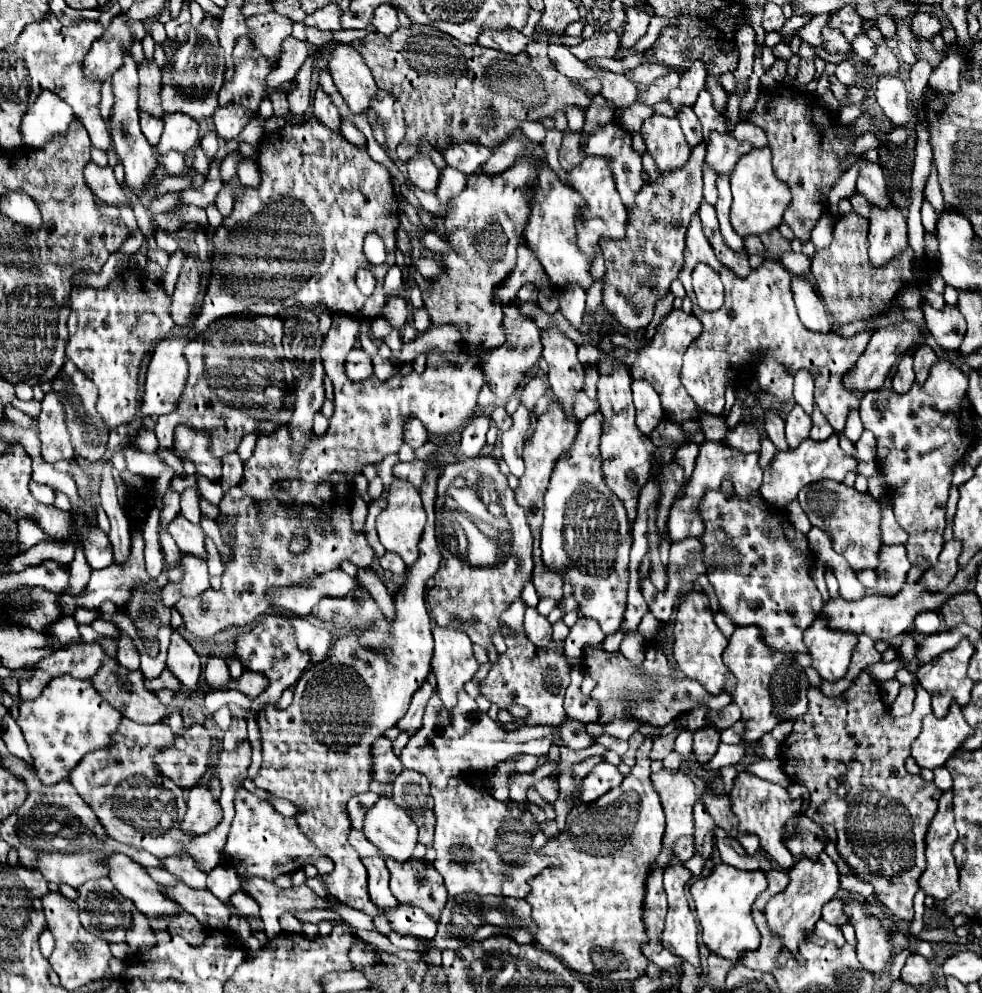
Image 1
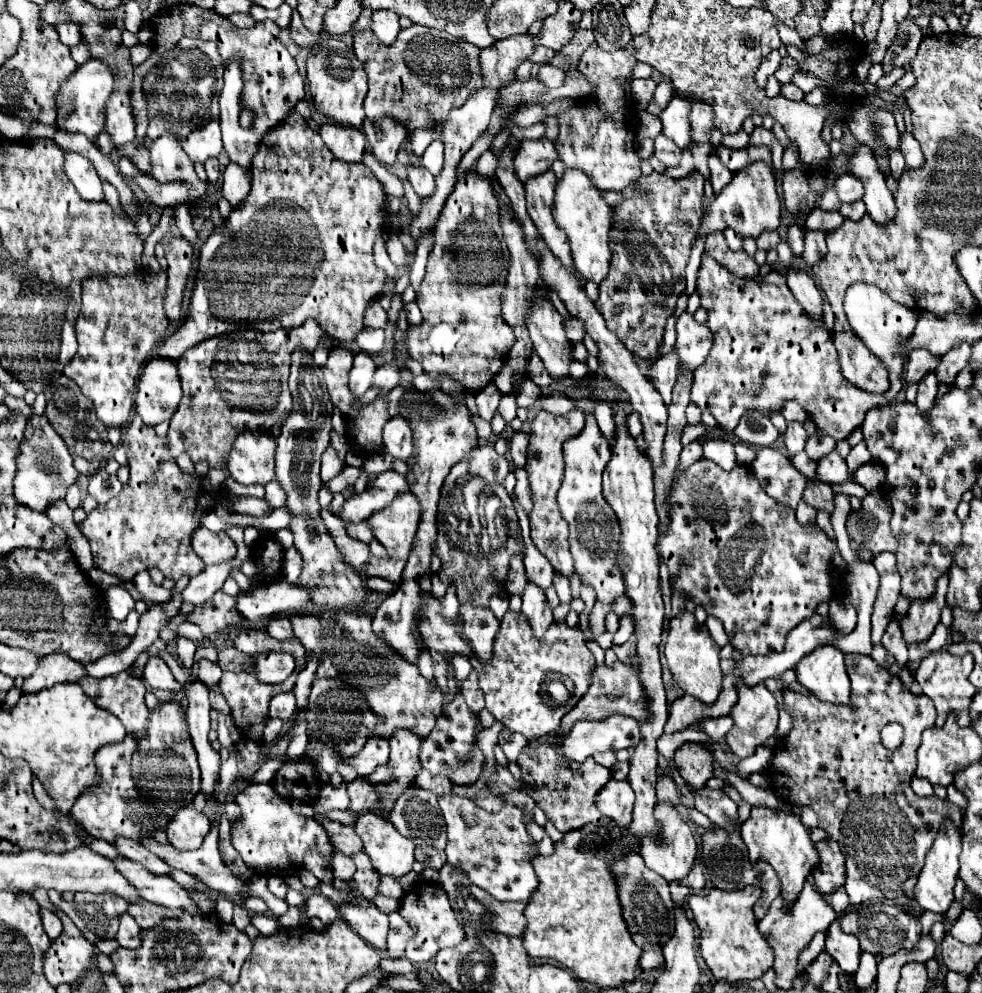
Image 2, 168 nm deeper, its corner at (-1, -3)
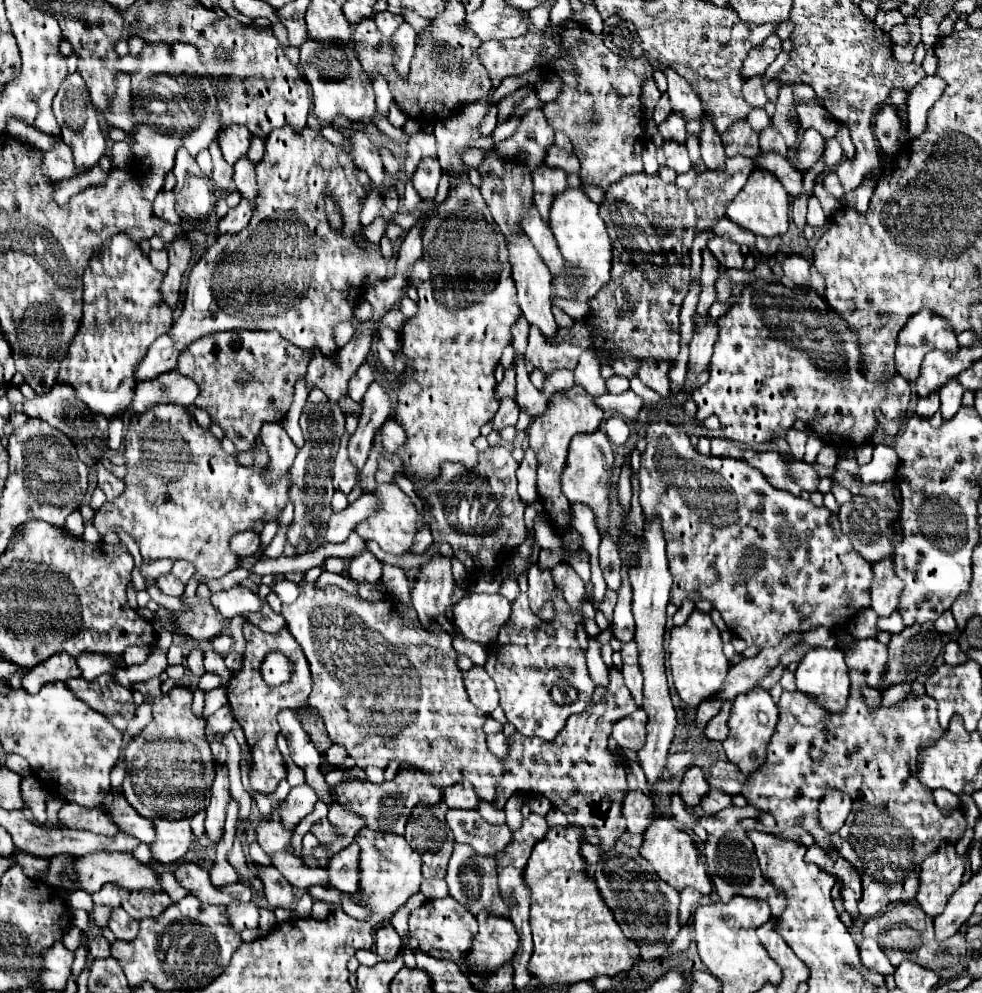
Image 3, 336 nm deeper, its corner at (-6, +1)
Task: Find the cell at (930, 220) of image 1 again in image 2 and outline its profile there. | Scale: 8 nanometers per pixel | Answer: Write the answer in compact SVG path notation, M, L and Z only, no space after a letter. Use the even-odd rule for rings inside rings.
M903 134L901 136L901 152L905 156L907 168L921 168L925 164L925 156L923 150L919 146L919 142L913 138L913 134Z

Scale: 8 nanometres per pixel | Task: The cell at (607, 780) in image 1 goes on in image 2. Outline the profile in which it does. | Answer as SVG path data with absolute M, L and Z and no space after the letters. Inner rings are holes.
M609 780L605 788L601 788L595 796L595 804L603 816L615 820L621 828L629 826L631 810L633 810L635 794L627 780Z

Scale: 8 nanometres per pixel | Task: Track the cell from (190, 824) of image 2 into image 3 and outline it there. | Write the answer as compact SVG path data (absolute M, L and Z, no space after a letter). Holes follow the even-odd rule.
M152 820L156 840L150 844L152 860L172 864L192 848L192 830L188 820Z

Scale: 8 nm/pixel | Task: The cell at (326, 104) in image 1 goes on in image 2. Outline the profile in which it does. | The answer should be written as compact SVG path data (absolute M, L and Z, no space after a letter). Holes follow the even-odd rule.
M323 122L321 128L321 138L325 146L345 162L361 162L363 152L367 150L365 146L365 134L361 130L353 130L347 124L337 124L337 122Z

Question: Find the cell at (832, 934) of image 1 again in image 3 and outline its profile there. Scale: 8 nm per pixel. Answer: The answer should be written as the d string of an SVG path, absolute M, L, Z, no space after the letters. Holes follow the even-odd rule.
M866 938L864 944L860 946L860 956L862 956L862 962L866 962L866 968L876 970L880 974L894 974L894 966L890 964L890 960L886 958L884 950L878 946L876 940Z

